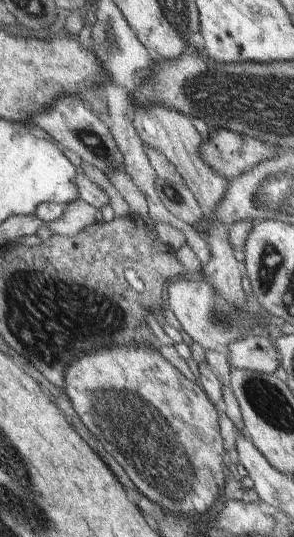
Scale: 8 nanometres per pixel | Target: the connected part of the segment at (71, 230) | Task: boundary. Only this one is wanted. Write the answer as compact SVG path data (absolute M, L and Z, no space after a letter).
M82 199L70 201L64 205L64 211L60 219L52 222L44 222L44 225L60 236L72 237L75 236L82 229L86 229L86 225L94 225L101 221L101 213L92 205L84 203Z

